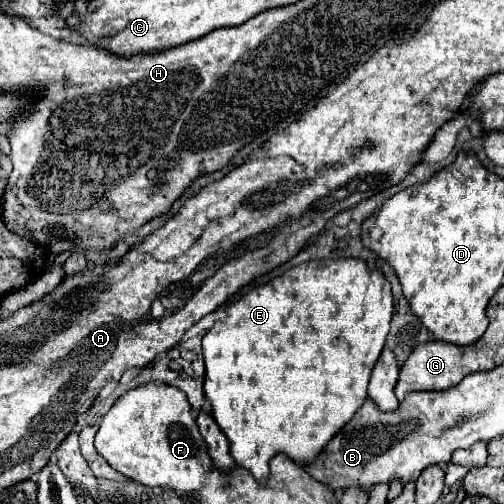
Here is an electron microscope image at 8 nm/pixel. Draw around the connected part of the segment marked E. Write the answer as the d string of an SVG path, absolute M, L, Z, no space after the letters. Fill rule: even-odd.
M358 258L302 262L302 264L286 270L278 278L252 288L248 294L244 294L242 298L232 302L226 308L226 318L216 320L214 326L206 332L206 336L202 340L202 348L204 348L204 364L206 364L204 392L212 404L212 416L222 426L224 434L230 438L230 452L232 452L236 464L250 470L258 482L266 482L268 480L268 462L278 452L290 456L292 460L298 460L300 464L314 460L314 456L318 456L322 452L326 442L330 442L330 438L354 416L354 412L366 400L368 380L370 380L372 368L384 348L384 342L386 342L386 336L390 330L392 310L394 310L394 298L392 298L390 282L384 278L384 274L380 270L370 270L368 264Z

